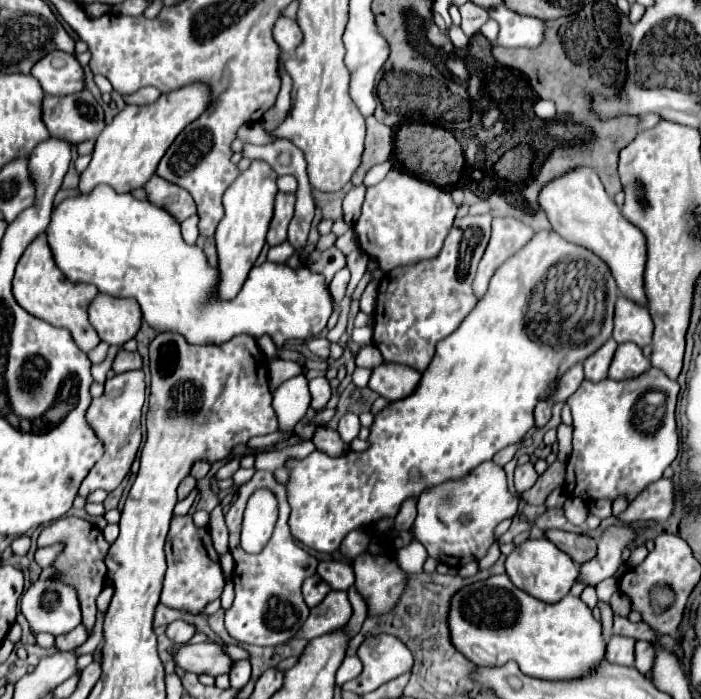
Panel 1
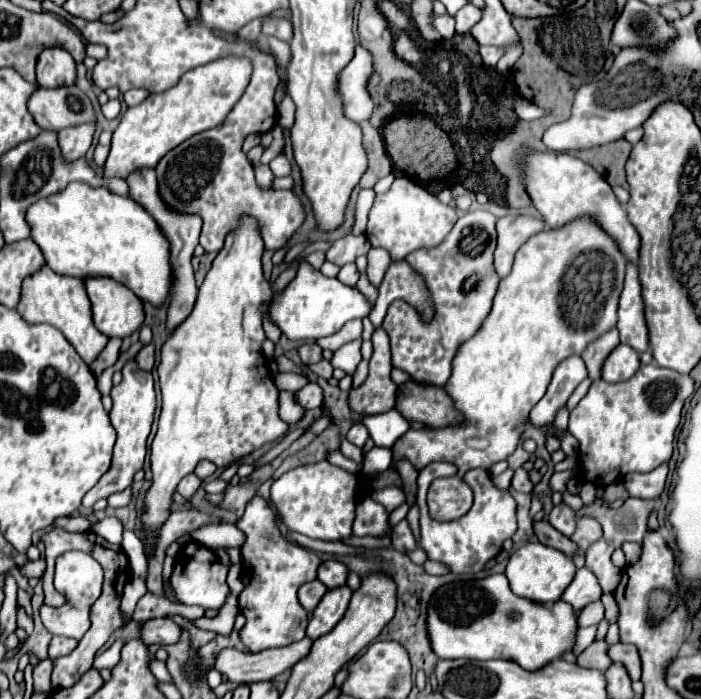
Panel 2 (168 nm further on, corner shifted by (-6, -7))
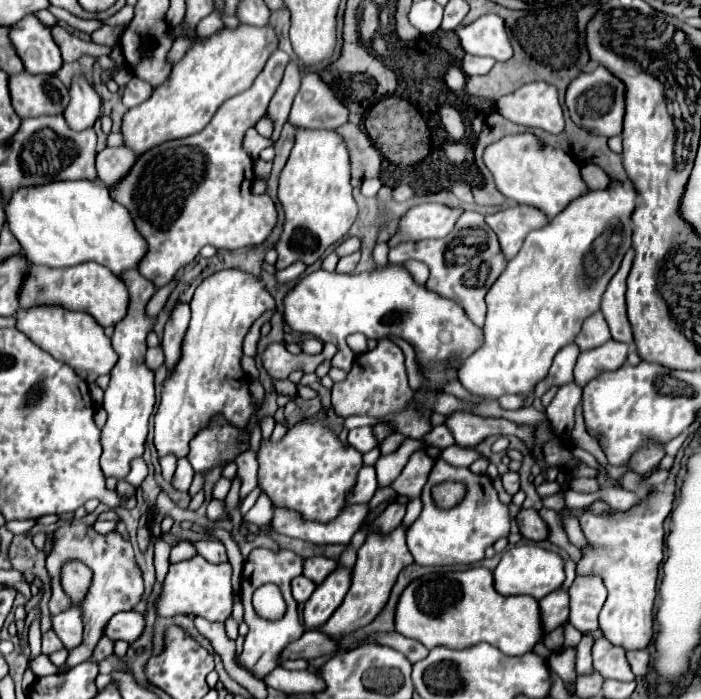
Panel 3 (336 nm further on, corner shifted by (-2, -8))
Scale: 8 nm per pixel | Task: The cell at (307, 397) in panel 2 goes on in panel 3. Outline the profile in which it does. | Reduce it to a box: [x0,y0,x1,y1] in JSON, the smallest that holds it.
[273,380,297,396]

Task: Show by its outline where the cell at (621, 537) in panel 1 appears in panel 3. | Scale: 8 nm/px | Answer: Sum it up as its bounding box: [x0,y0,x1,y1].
[539,590,569,636]

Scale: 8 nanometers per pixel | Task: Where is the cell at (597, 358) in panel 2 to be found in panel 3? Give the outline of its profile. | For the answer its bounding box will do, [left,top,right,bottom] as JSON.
[575,312,611,350]

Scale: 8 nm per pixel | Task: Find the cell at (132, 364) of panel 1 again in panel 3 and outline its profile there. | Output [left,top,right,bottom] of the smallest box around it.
[147,346,165,370]

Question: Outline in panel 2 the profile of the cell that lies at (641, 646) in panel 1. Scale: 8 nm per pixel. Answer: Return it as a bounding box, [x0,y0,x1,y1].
[609,643,641,681]

